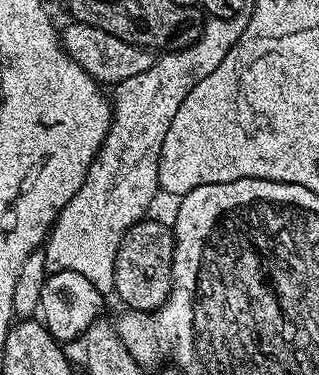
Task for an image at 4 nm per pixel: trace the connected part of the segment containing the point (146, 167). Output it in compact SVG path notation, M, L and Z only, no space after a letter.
M236 17L234 19L216 19L213 25L204 26L203 32L194 43L184 46L175 52L168 50L156 58L145 69L145 73L137 73L137 77L129 77L129 81L114 84L115 99L113 95L113 114L111 128L73 201L63 207L59 218L55 220L46 240L43 256L48 272L72 271L81 273L89 285L104 293L115 290L115 262L117 249L125 237L125 233L135 223L139 223L148 214L155 194L160 194L159 185L159 154L161 145L165 141L165 133L169 133L169 125L173 125L173 117L177 117L177 109L181 109L181 101L189 97L193 85L205 81L221 61L225 61L225 53L237 45L241 33L245 29L247 19Z

